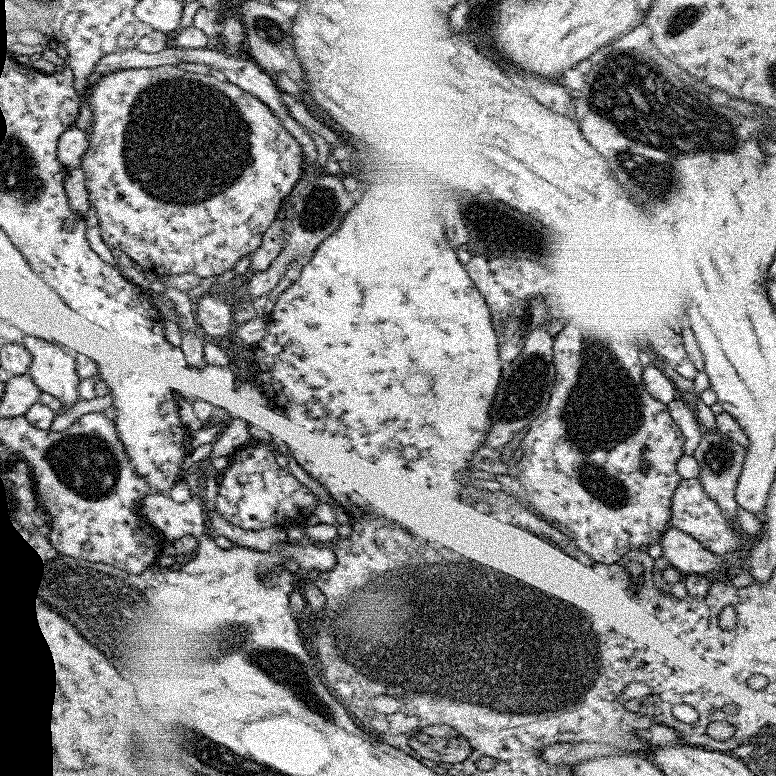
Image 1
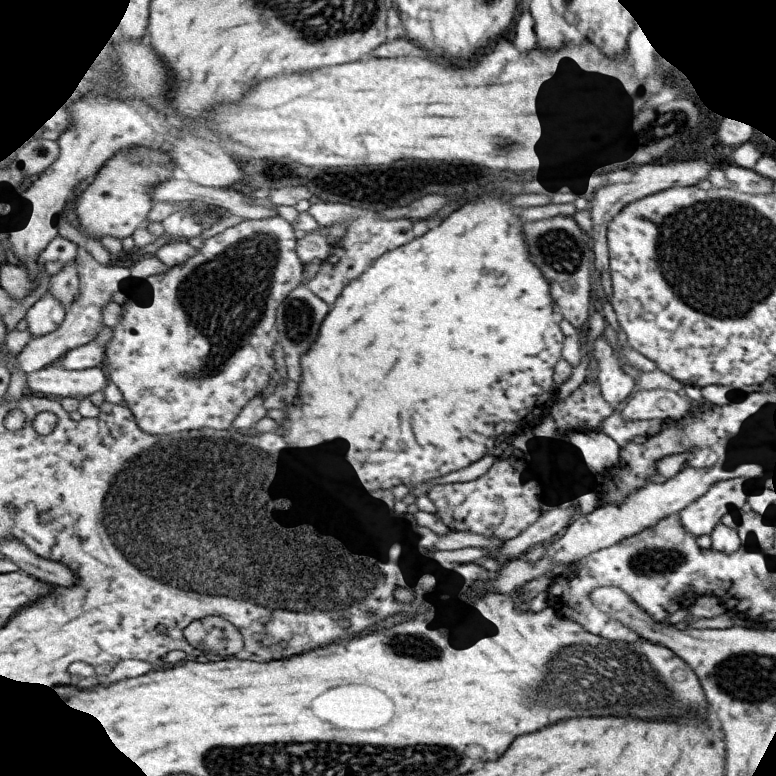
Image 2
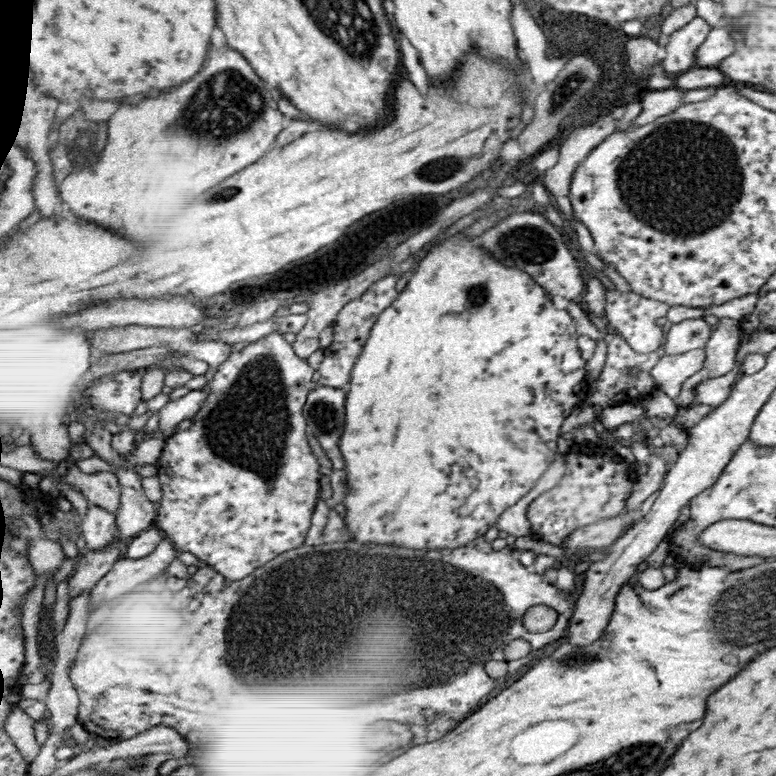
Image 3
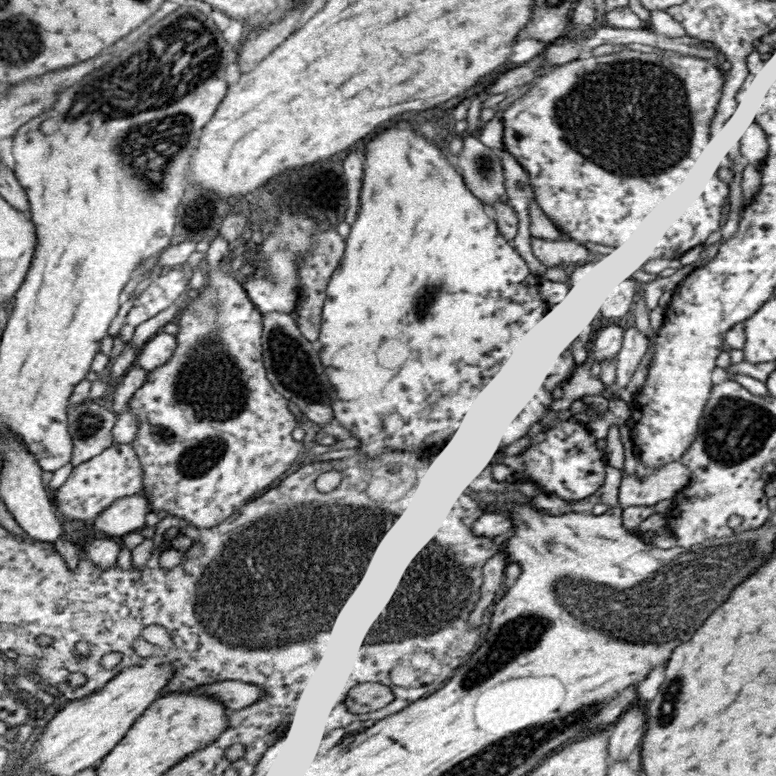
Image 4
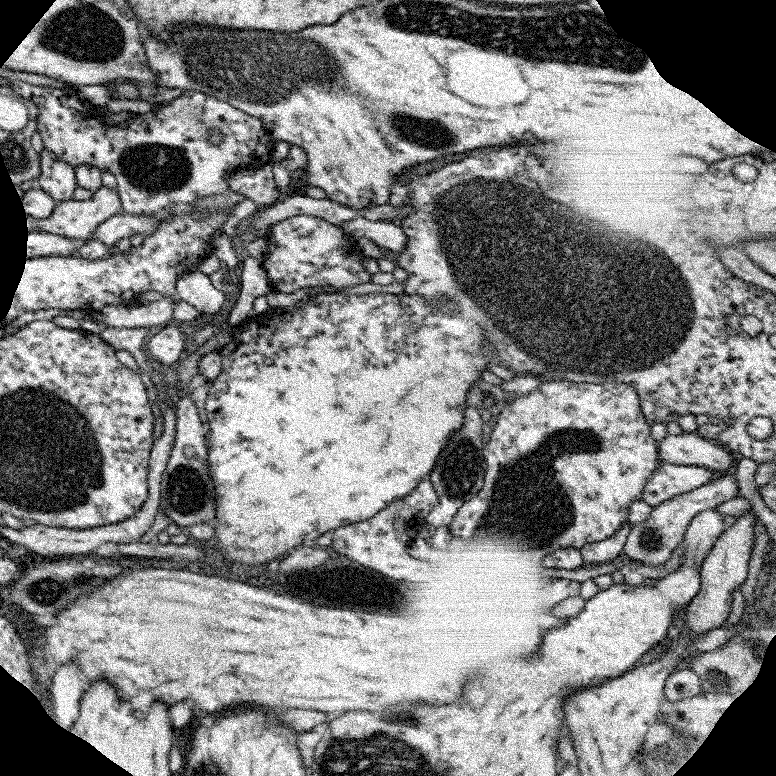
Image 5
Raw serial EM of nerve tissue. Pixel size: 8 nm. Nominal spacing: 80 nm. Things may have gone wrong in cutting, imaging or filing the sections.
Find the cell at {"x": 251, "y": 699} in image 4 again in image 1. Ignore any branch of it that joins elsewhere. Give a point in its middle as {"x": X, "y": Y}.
{"x": 573, "y": 753}

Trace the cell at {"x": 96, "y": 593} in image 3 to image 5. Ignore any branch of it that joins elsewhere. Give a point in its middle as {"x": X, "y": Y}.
{"x": 687, "y": 447}

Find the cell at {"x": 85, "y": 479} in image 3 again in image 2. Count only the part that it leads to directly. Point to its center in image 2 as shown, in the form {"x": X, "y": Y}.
{"x": 64, "y": 287}

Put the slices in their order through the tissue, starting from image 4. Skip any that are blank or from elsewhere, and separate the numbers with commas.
4, 1, 5, 2, 3

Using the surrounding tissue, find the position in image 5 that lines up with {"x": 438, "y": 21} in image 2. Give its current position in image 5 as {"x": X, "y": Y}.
{"x": 267, "y": 739}

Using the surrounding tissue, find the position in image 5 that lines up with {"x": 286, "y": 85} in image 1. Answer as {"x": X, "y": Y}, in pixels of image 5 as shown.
{"x": 80, "y": 558}

